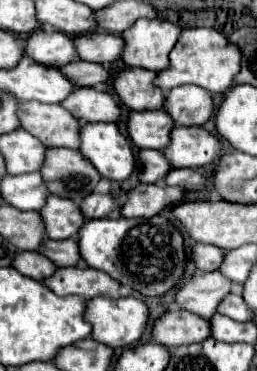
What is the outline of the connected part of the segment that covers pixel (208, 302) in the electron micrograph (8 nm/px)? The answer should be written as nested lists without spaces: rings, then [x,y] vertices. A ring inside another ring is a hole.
[[[220,271],[196,273],[184,287],[176,293],[176,303],[180,309],[192,311],[204,319],[216,313],[218,303],[234,289],[234,283],[226,279]]]

